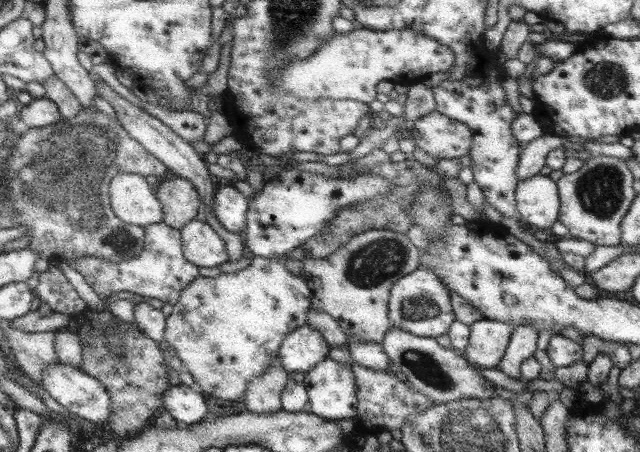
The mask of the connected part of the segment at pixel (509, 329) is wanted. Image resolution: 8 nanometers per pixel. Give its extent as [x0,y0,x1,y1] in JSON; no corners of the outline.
[465,318,515,368]

